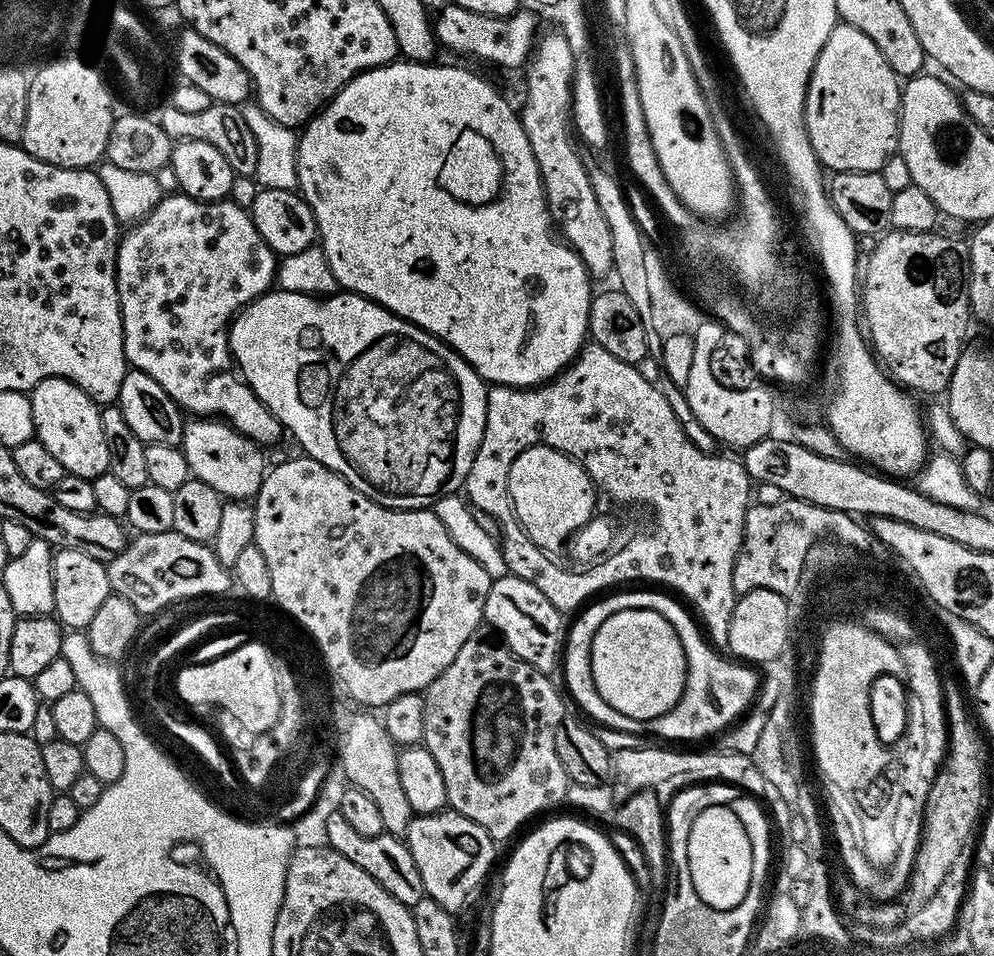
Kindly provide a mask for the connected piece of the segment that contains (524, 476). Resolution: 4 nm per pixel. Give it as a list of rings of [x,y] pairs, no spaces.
[[[527,448],[514,466],[508,479],[512,508],[528,537],[546,553],[560,551],[575,532],[580,531],[588,509],[598,502],[598,489],[578,461],[553,448]]]

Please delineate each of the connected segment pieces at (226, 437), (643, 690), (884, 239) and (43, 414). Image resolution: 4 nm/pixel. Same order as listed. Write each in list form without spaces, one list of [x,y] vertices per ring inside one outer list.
[[[192,418],[184,425],[184,457],[188,471],[206,486],[214,486],[228,502],[248,502],[256,497],[264,481],[265,449],[219,418]]]
[[[624,609],[606,618],[594,634],[592,677],[598,694],[634,722],[671,712],[682,698],[687,673],[688,663],[674,626],[654,610]]]
[[[888,230],[876,242],[868,256],[868,269],[862,272],[862,320],[871,347],[897,384],[913,393],[943,393],[966,347],[968,244],[943,236],[940,230]]]
[[[55,376],[38,382],[38,386],[32,389],[30,395],[34,406],[35,439],[40,440],[42,446],[46,446],[46,450],[50,450],[54,458],[58,458],[58,462],[62,462],[67,475],[94,481],[103,472],[108,471],[108,451],[106,450],[106,438],[102,438],[100,408],[81,388],[74,386],[74,382]]]

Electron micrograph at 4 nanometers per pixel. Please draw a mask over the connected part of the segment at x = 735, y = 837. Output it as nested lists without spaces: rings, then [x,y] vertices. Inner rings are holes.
[[[727,803],[713,804],[704,808],[694,818],[694,826],[690,830],[688,839],[688,861],[690,862],[690,878],[694,882],[694,890],[706,906],[714,906],[714,910],[730,910],[746,898],[746,890],[750,886],[752,877],[752,847],[748,830],[744,827],[741,813],[727,808]]]

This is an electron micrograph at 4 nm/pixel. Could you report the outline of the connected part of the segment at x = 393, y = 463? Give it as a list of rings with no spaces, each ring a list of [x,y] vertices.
[[[269,290],[252,300],[236,313],[228,328],[228,345],[239,375],[254,390],[254,394],[280,419],[281,429],[286,430],[301,444],[303,455],[313,456],[322,466],[337,472],[354,490],[366,494],[383,508],[428,508],[441,494],[456,494],[464,487],[466,474],[470,474],[470,462],[482,442],[482,430],[486,426],[486,382],[471,366],[443,340],[424,332],[416,324],[395,316],[373,300],[347,290],[323,298],[307,296],[301,292]]]

